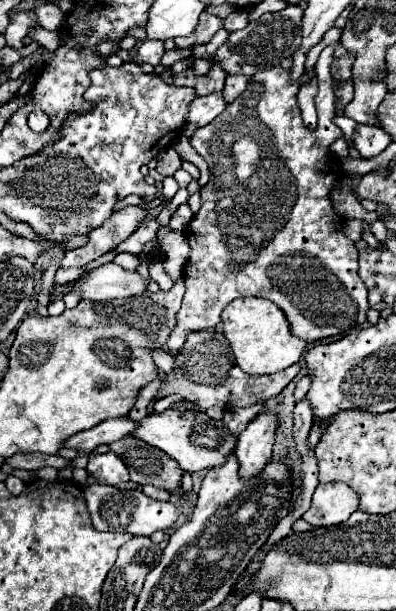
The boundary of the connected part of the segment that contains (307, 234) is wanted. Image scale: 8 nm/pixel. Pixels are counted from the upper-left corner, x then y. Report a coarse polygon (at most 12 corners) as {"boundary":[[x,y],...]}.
{"boundary":[[275,66],[191,146],[209,164],[167,340],[261,296],[305,342],[365,324],[319,126]]}

